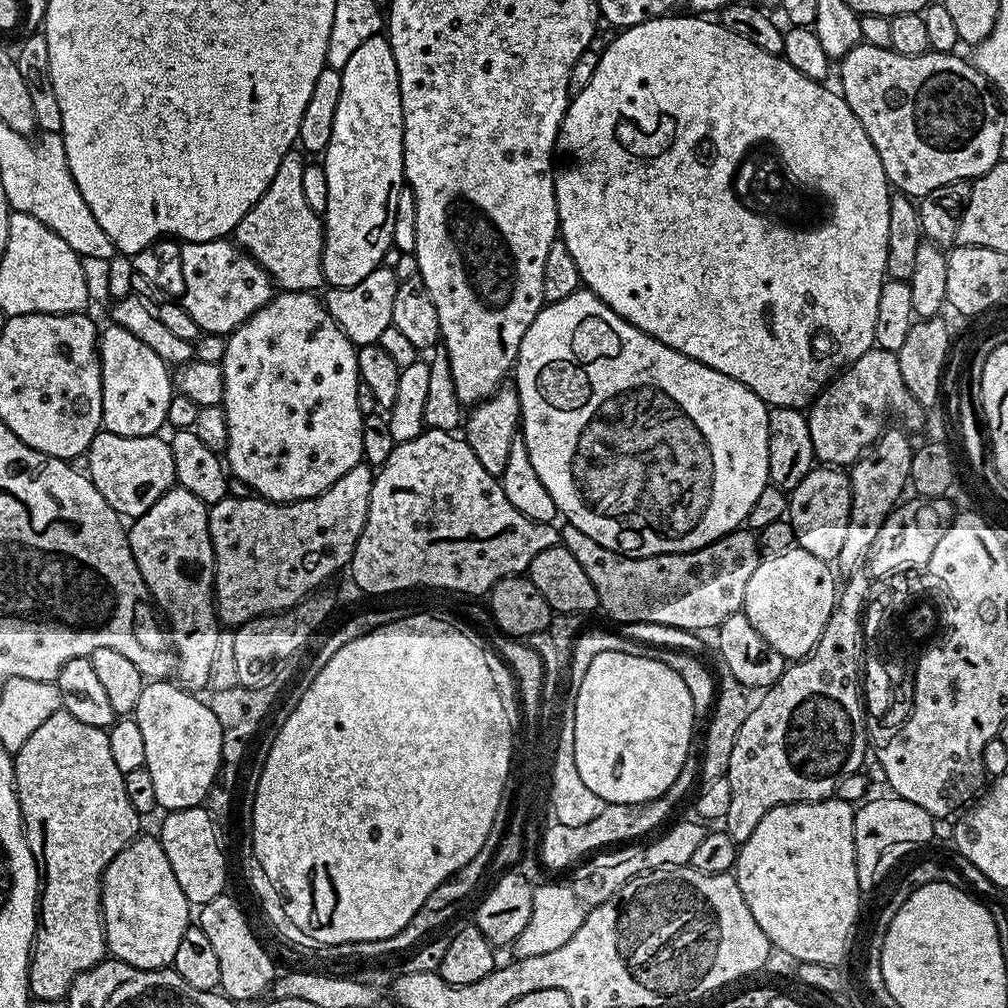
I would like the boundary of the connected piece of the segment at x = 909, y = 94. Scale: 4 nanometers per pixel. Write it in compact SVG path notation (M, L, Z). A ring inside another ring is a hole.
M861 42L841 58L838 68L839 91L850 110L854 110L854 118L862 122L868 140L874 142L874 150L882 158L882 170L886 170L889 185L897 193L919 198L938 186L946 186L946 182L972 182L977 176L985 176L1002 159L1000 151L1006 132L1004 116L1000 113L1001 101L975 63L967 64L960 54L929 50L926 54L903 56L890 47Z

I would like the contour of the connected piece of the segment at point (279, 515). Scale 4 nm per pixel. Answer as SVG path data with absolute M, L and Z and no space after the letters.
M361 462L355 464L350 470L346 470L346 474L342 474L342 478L338 478L338 482L334 482L334 486L330 486L322 494L318 494L314 498L306 498L305 500L295 500L289 504L275 504L272 500L261 500L255 494L243 494L244 496L236 497L235 494L229 494L224 497L222 502L211 505L208 510L208 529L210 530L210 538L212 539L212 549L214 550L214 562L216 563L216 615L224 626L239 626L247 624L250 620L258 620L262 616L270 616L273 614L283 614L289 608L295 608L302 600L308 599L313 595L340 567L347 565L352 559L358 538L362 534L362 526L366 522L366 514L370 506L370 490L372 489L372 478L374 472L367 463Z

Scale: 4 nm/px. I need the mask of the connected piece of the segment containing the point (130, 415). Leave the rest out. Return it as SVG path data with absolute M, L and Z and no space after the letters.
M109 323L107 325L108 329L101 331L98 336L98 351L100 353L100 369L102 370L102 428L103 431L113 432L119 436L155 436L161 431L160 427L163 429L165 427L168 411L170 410L170 402L172 401L174 395L174 376L170 371L169 365L164 362L162 358L146 346L145 343L141 341L134 334L130 333L128 330L124 329L120 325L114 323Z

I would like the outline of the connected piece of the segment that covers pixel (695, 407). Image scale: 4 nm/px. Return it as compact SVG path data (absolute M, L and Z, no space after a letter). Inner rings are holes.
M581 290L570 294L570 298L562 298L562 302L545 303L540 313L530 322L530 330L520 343L514 365L514 387L520 399L519 431L526 442L526 454L530 454L530 466L534 466L538 478L542 478L542 486L550 490L550 498L554 498L557 513L569 524L573 524L582 534L594 538L598 546L606 546L606 550L614 550L620 556L661 556L667 552L693 552L728 532L735 532L747 521L754 502L758 502L758 494L769 487L767 426L769 405L765 404L754 390L742 386L734 378L722 374L718 370L710 370L702 362L694 358L686 358L678 350L658 342L658 338L647 336L638 330L626 318L614 314L602 298L594 293Z

